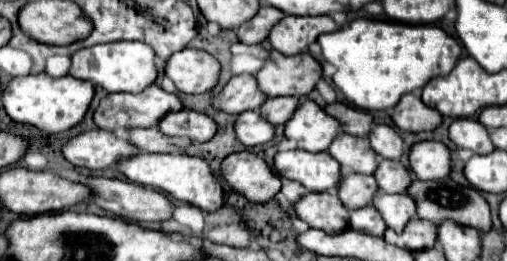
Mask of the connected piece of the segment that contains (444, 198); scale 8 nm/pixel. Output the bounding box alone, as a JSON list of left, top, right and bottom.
[407,178,491,232]

